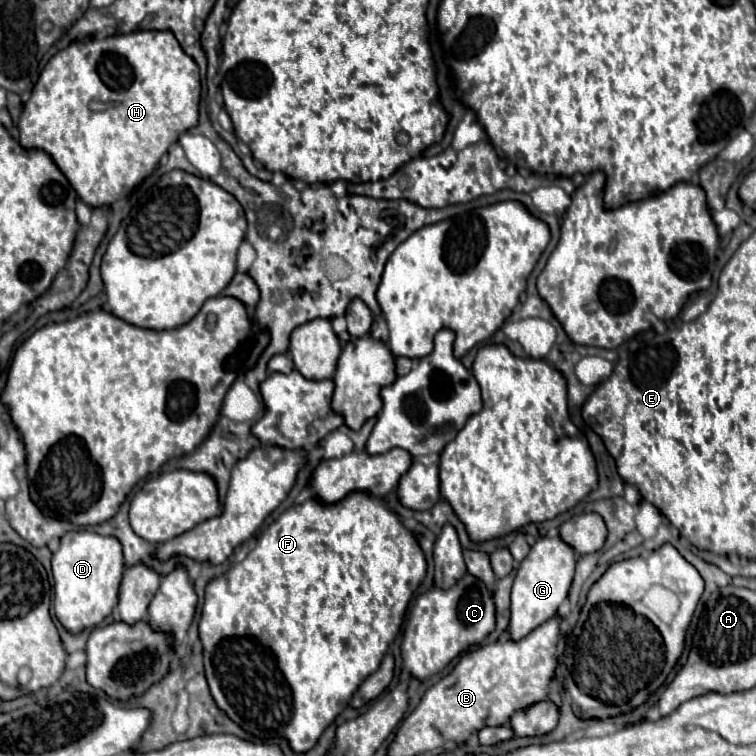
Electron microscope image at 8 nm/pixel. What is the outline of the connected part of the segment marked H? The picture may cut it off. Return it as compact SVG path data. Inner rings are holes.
M143 30L143 32L115 34L115 36L107 36L107 38L101 38L101 40L95 40L95 38L75 40L65 50L59 50L47 62L43 72L39 74L39 80L33 88L33 94L31 94L29 102L25 102L23 114L19 118L19 132L21 132L19 142L21 142L23 148L37 148L37 150L43 150L45 154L49 154L51 160L57 164L57 168L67 176L71 186L77 190L77 194L83 202L87 202L89 206L109 206L115 200L119 200L121 196L125 196L133 186L137 186L157 166L161 156L167 152L167 148L171 144L177 142L181 132L185 132L185 130L189 130L197 124L199 92L201 92L199 66L195 64L195 60L189 54L183 52L177 38L167 30L163 30L163 32L161 30Z

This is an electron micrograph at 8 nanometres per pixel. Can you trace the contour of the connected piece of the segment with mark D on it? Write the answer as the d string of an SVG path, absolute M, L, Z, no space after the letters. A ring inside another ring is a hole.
M73 530L61 536L57 552L53 552L55 578L55 616L69 632L81 632L103 622L117 604L117 592L125 570L121 544L115 536L101 536L87 530Z

